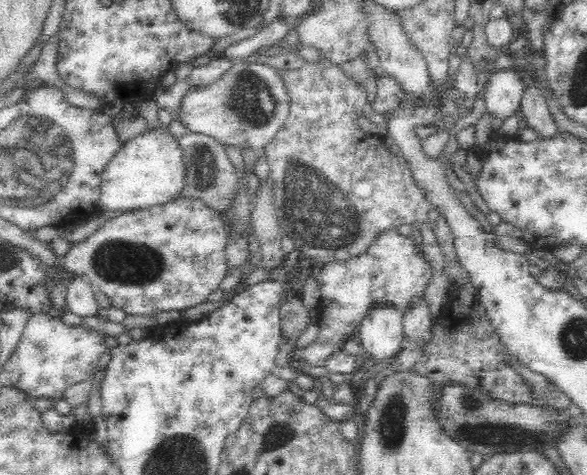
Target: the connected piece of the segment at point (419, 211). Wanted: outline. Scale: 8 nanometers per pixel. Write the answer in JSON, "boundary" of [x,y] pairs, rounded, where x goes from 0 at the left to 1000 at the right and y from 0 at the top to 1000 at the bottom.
{"boundary":[[[549,118],[545,135],[523,133],[516,135],[508,147],[474,147],[472,158],[482,173],[482,181],[491,198],[492,232],[486,261],[468,286],[468,293],[448,316],[451,341],[460,354],[460,402],[463,404],[463,427],[467,434],[468,455],[472,457],[477,478],[479,497],[489,495],[501,509],[501,526],[508,526],[530,547],[549,556],[557,552],[588,552],[615,539],[625,531],[632,514],[639,514],[646,505],[646,497],[652,488],[676,482],[683,472],[705,474],[707,469],[727,469],[736,474],[748,459],[748,436],[731,425],[721,396],[714,394],[714,385],[704,373],[700,345],[687,331],[685,324],[666,324],[666,312],[659,312],[654,295],[646,295],[646,286],[625,282],[618,274],[612,274],[606,248],[615,242],[617,227],[627,213],[622,189],[612,183],[610,175],[595,166],[581,147],[581,139],[567,137]]]}

